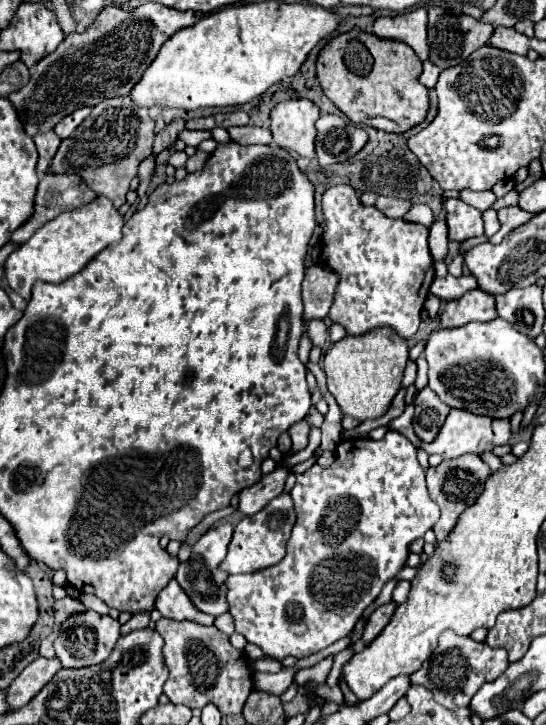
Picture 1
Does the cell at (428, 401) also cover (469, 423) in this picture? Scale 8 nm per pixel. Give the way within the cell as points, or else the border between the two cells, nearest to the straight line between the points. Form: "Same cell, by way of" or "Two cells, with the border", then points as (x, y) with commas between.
Two cells, with the border (413, 401), (412, 424), (414, 432), (424, 442), (431, 442), (436, 439), (437, 433), (444, 425), (451, 409)

